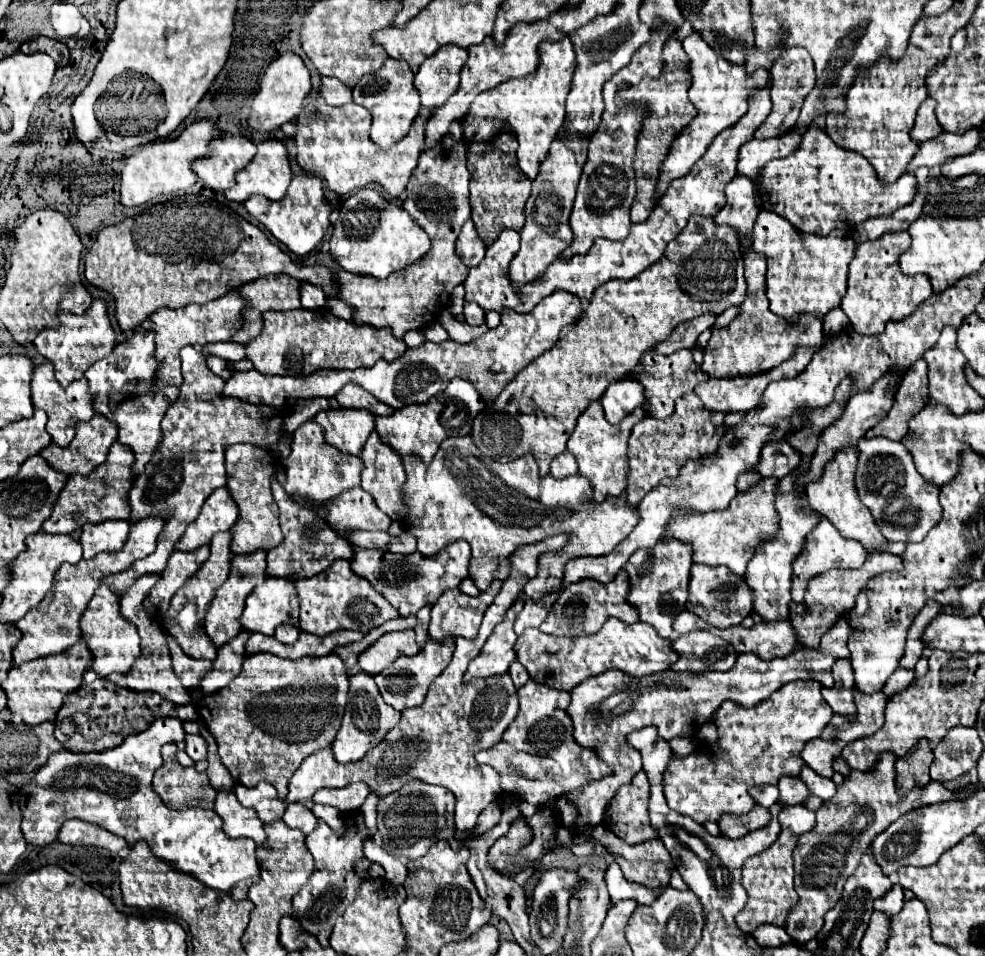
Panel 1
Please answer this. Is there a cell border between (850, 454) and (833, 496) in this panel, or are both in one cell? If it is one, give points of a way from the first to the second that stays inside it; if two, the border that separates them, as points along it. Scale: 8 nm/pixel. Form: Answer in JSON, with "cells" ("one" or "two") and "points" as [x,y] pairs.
{"cells":"one","points":[[835,496]]}

